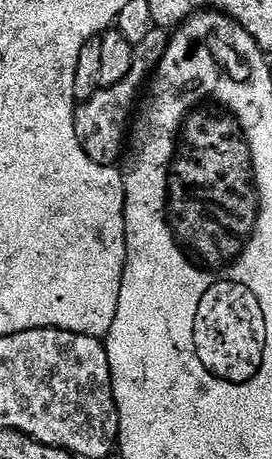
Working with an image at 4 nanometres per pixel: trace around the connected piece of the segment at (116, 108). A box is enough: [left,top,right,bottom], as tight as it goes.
[74,28,171,168]

